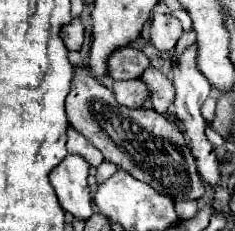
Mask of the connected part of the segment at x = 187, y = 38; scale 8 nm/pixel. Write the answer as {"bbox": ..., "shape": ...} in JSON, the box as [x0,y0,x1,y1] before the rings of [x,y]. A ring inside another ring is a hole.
{"bbox":[172,31,196,65],"shape":[[[190,31],[190,33],[182,33],[182,37],[180,37],[178,43],[176,43],[176,51],[174,51],[174,57],[172,57],[172,65],[178,63],[178,55],[180,55],[180,51],[186,51],[186,47],[192,45],[194,41],[196,41],[194,31]]]}

